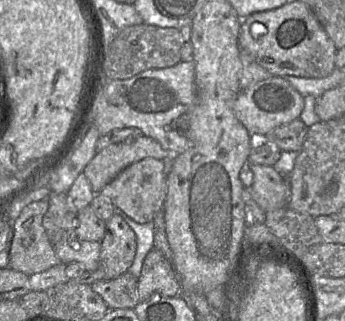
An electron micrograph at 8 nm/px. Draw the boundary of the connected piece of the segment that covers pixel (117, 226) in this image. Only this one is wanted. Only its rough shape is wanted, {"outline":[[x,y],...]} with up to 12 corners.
{"outline":[[120,215],[105,223],[97,269],[68,281],[91,285],[128,271],[135,233]]}

